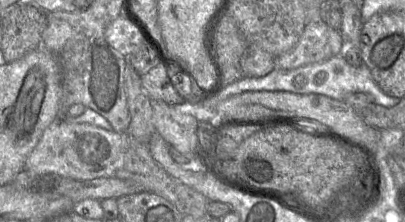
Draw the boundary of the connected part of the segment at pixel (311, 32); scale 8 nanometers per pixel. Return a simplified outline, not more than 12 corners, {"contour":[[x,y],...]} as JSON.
{"contour":[[323,20],[308,22],[275,68],[293,70],[342,55],[345,42]]}

